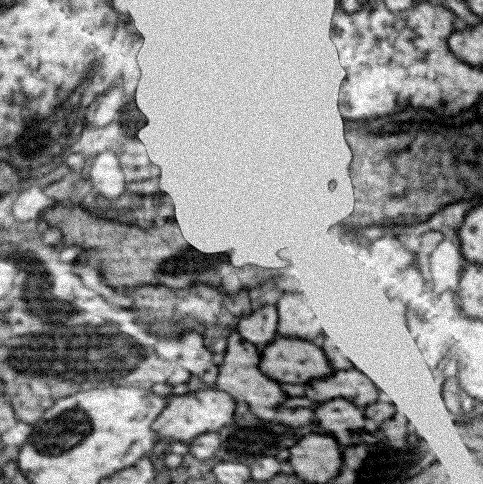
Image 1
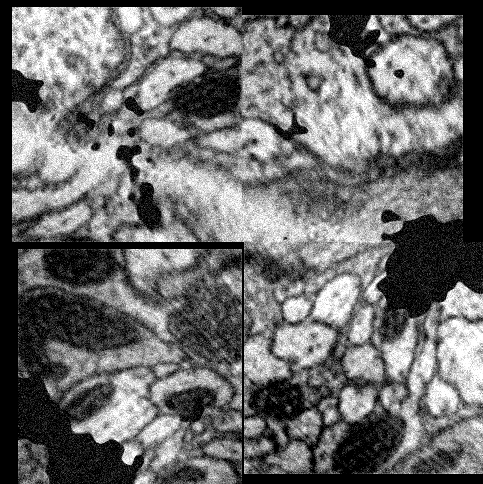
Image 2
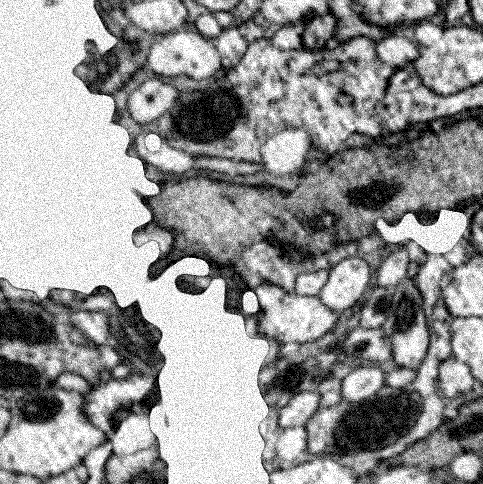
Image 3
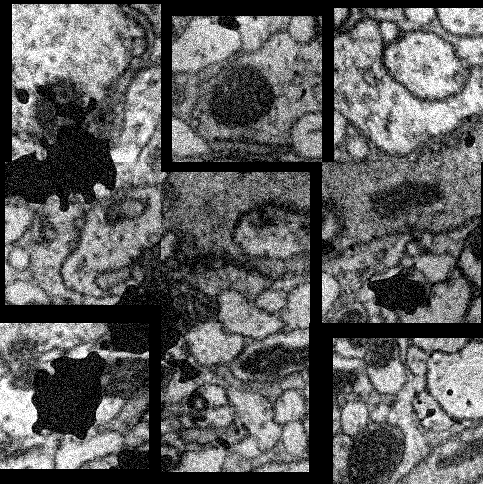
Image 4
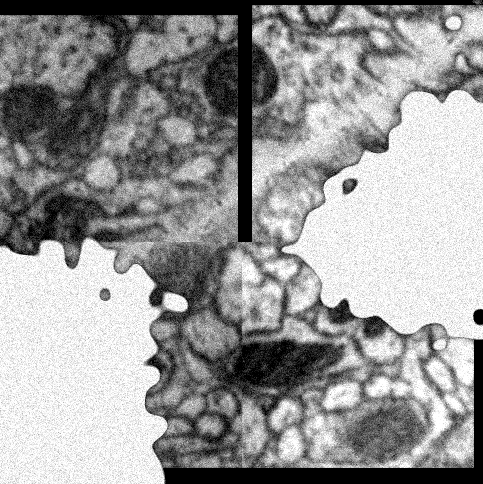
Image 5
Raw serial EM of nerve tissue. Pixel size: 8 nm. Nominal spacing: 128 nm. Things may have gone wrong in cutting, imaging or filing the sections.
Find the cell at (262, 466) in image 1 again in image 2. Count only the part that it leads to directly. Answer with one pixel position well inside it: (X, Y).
(248, 428)

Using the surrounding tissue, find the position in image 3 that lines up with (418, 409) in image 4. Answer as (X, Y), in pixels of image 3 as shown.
(441, 374)

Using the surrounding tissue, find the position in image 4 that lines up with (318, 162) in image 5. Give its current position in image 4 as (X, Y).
(287, 185)

